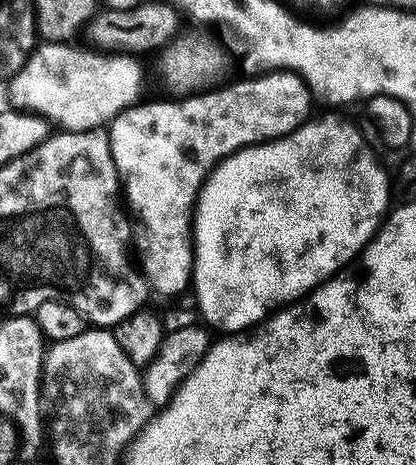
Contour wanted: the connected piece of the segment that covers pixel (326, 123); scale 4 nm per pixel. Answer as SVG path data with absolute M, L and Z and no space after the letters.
M329 111L326 117L314 116L293 133L285 137L276 137L274 141L263 141L260 145L248 145L230 157L224 157L214 165L197 194L197 203L193 210L193 279L192 292L195 294L195 305L205 316L204 324L214 330L222 329L225 335L248 331L254 325L261 324L270 313L294 302L300 301L307 293L312 293L330 277L336 277L360 254L369 244L370 239L377 234L386 216L391 197L391 177L385 174L383 166L377 162L371 146L365 142L365 137L349 121L336 117L336 112Z

